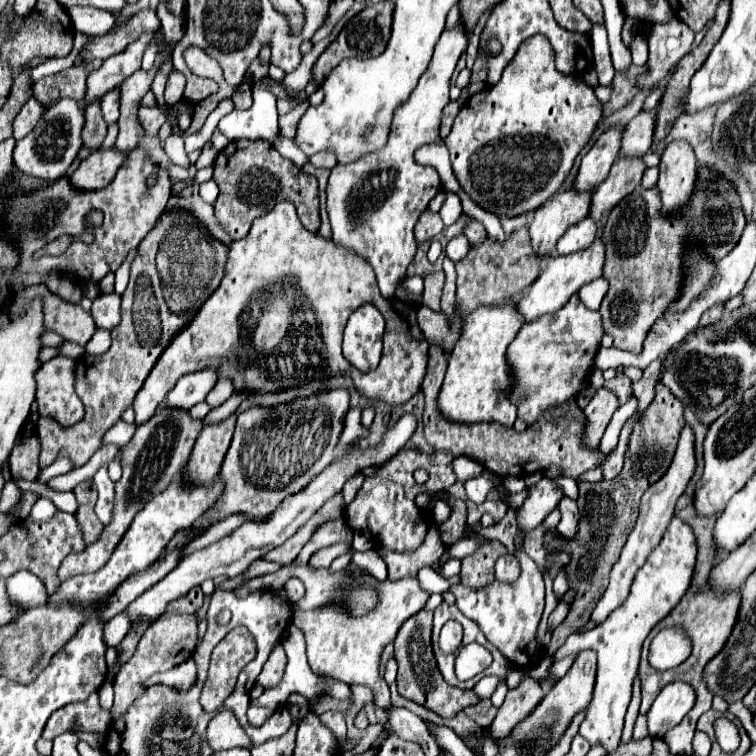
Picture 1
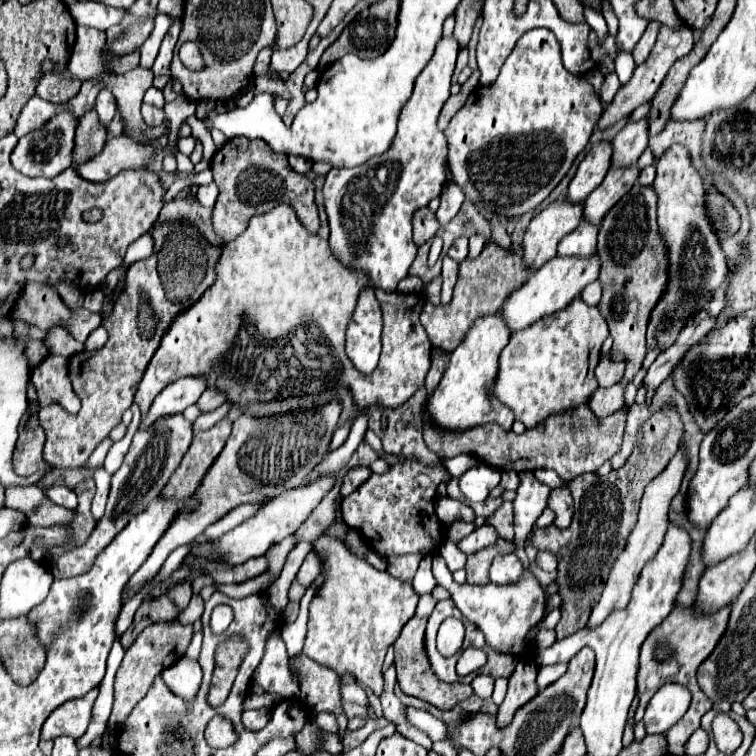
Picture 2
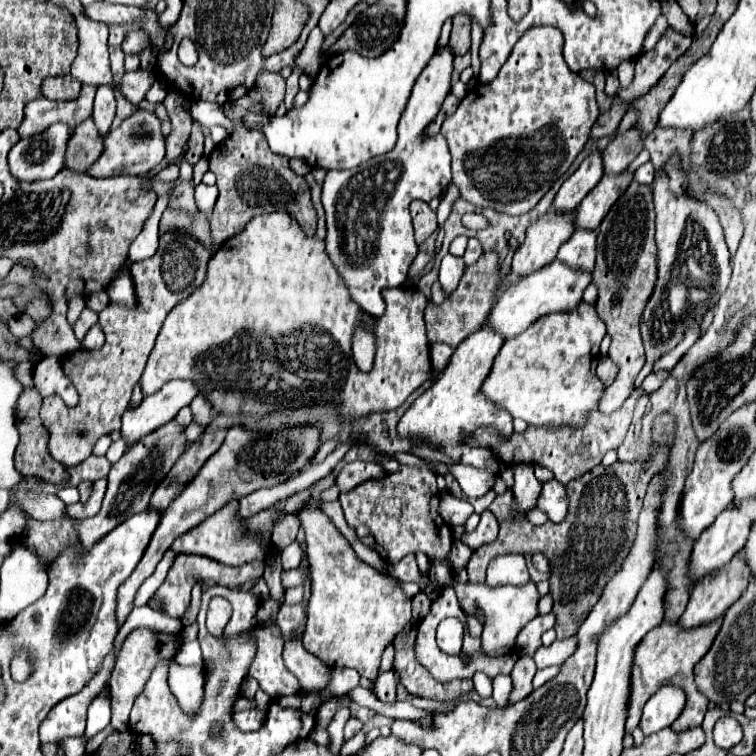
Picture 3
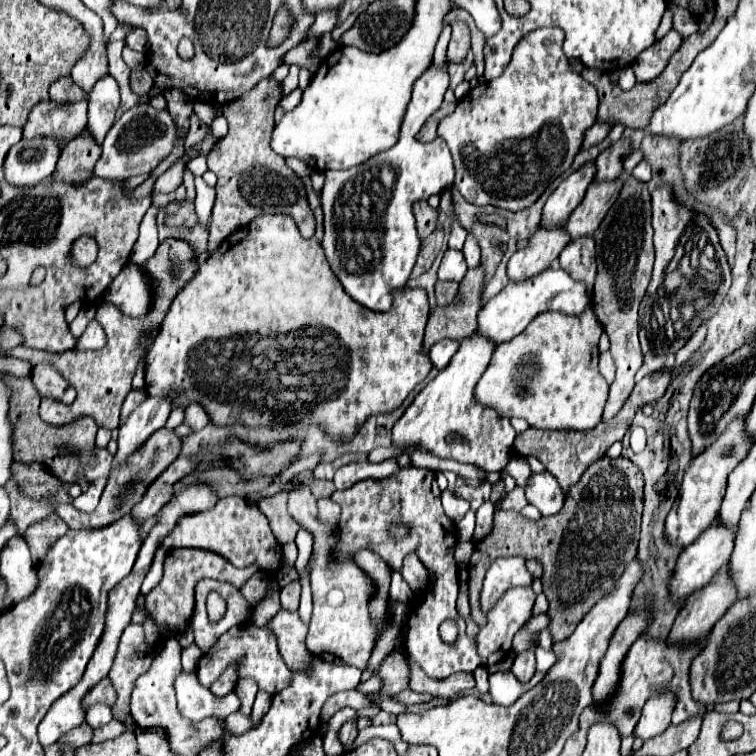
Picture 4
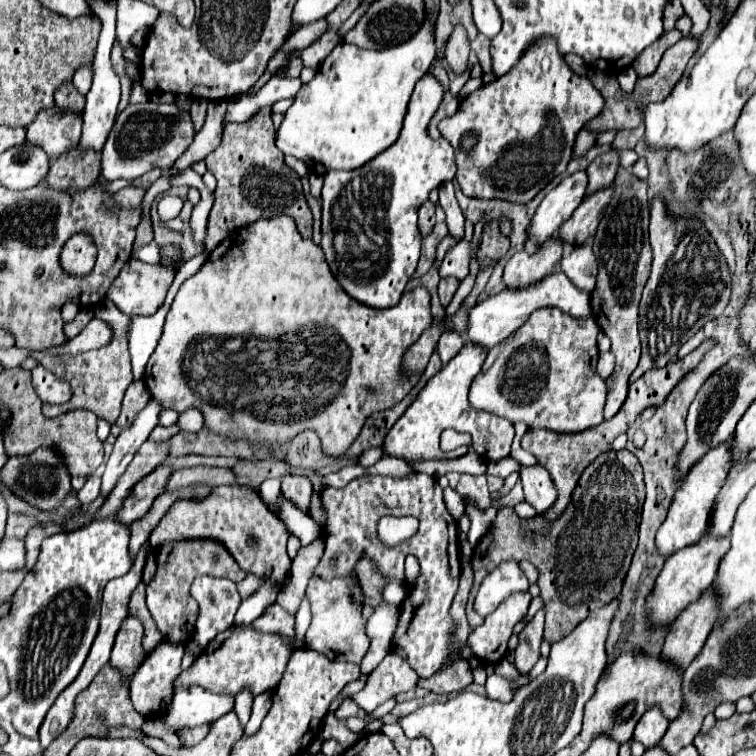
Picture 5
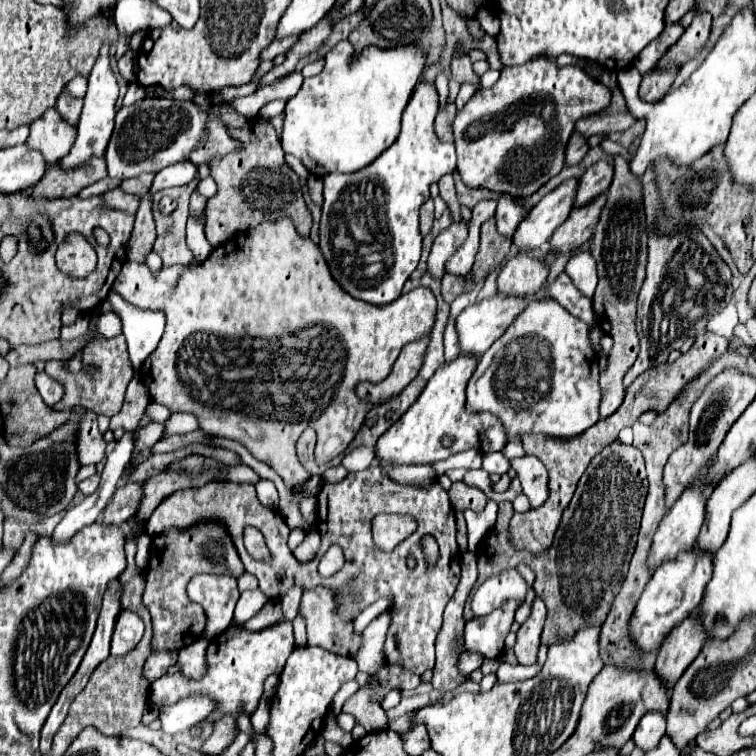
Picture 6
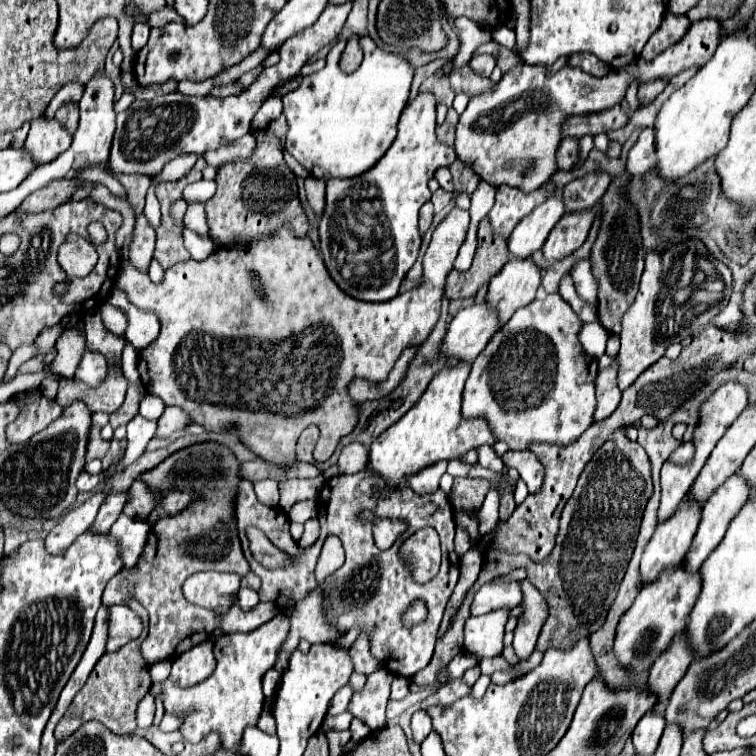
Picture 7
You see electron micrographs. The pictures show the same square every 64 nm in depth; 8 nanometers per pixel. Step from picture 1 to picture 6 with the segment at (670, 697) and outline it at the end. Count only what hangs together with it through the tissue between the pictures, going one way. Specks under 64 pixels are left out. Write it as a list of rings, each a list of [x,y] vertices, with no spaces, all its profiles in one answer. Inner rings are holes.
[[[648,712],[642,716],[640,724],[636,726],[636,732],[632,736],[632,740],[636,742],[638,748],[642,748],[644,752],[652,750],[658,746],[660,738],[666,734],[666,720],[664,714],[660,712]]]

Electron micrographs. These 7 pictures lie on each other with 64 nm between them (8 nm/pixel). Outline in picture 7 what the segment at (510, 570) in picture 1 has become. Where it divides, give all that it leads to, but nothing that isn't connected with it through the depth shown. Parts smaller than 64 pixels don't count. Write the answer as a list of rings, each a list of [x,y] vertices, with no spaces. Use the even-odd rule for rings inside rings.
[[[518,582],[508,584],[484,584],[476,594],[470,606],[472,616],[482,616],[500,608],[514,608],[520,604],[520,586]]]

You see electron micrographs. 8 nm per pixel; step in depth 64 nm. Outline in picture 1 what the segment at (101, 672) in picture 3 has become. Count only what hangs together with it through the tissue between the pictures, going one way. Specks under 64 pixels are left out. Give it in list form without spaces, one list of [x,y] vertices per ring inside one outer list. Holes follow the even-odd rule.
[[[94,692],[88,700],[84,702],[76,702],[76,704],[66,704],[64,708],[56,710],[48,722],[46,728],[42,732],[42,738],[46,740],[54,740],[58,734],[70,732],[72,728],[80,730],[80,732],[98,732],[98,734],[106,734],[110,730],[112,718],[110,714],[106,714],[104,710],[100,710],[98,704],[98,694]]]

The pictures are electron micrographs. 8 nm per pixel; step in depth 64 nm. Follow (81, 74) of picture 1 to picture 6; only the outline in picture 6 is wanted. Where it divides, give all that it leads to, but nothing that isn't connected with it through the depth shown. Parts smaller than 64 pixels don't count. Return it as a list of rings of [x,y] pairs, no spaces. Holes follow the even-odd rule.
[[[62,92],[58,102],[56,102],[56,110],[62,116],[62,120],[66,120],[70,126],[78,124],[80,118],[80,108],[82,108],[82,100],[76,100],[74,96],[68,96],[68,92]]]

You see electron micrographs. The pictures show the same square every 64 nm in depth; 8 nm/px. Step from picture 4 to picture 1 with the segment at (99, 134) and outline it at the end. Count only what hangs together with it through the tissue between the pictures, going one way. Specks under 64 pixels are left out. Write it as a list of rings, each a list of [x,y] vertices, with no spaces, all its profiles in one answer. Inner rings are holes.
[[[110,90],[106,92],[102,98],[100,98],[100,108],[102,108],[102,114],[104,114],[104,120],[106,124],[112,124],[118,120],[118,92],[116,90]]]

